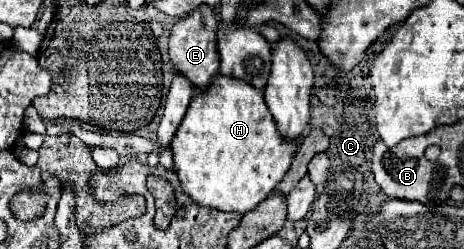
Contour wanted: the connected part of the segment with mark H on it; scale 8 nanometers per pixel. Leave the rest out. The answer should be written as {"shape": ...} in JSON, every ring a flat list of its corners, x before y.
{"shape":[[216,75,208,89,196,91,186,117,172,141,172,155,182,191,186,191,196,205,214,207,220,211,236,211,244,215,246,211,260,205,284,179,298,147,300,139,288,141,276,129,274,117,270,117,270,111,264,103,262,91,250,87,250,83,244,83,242,79]]}

